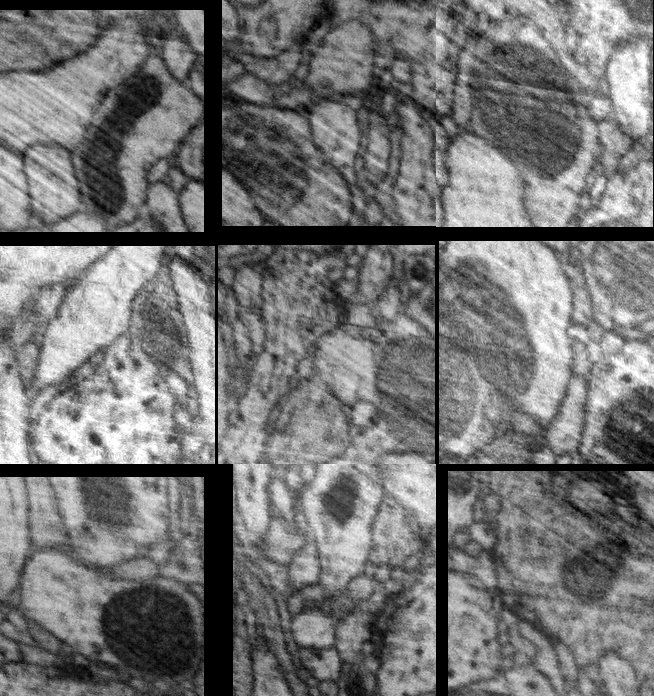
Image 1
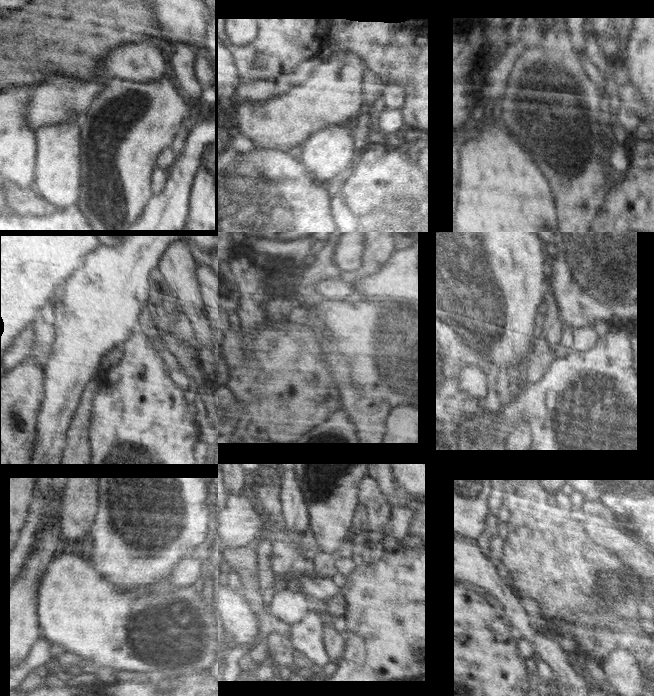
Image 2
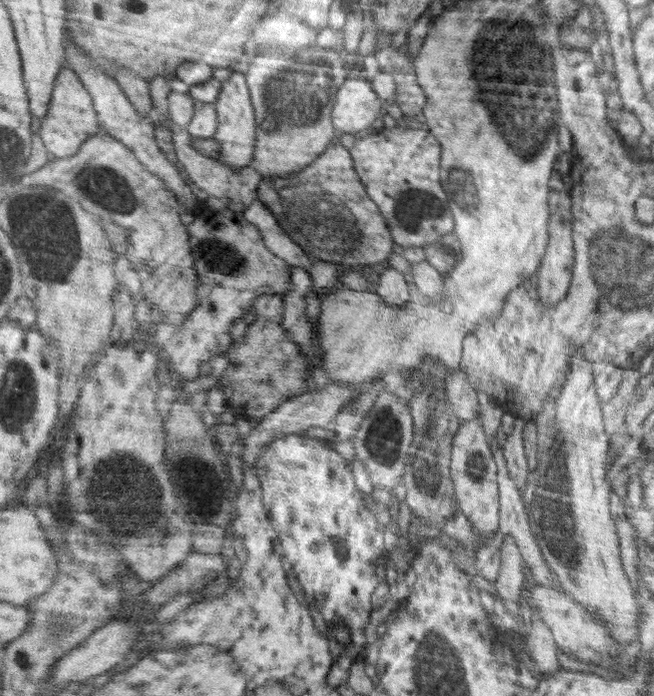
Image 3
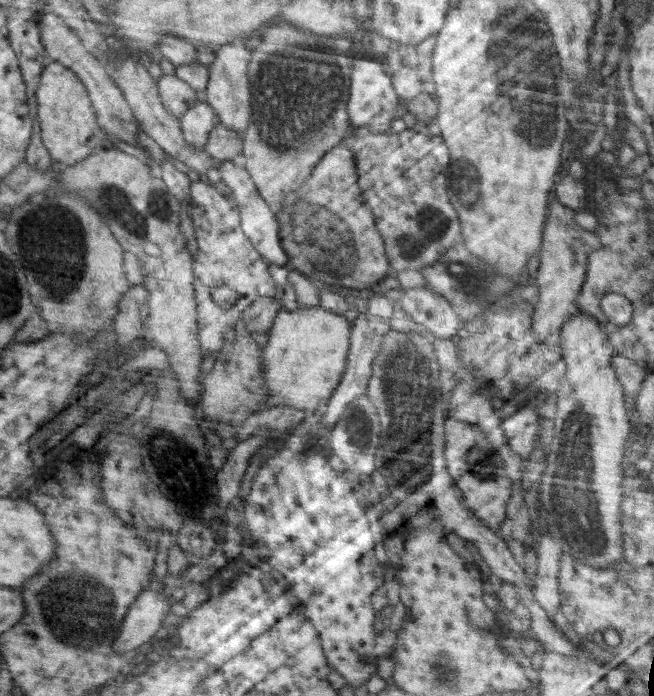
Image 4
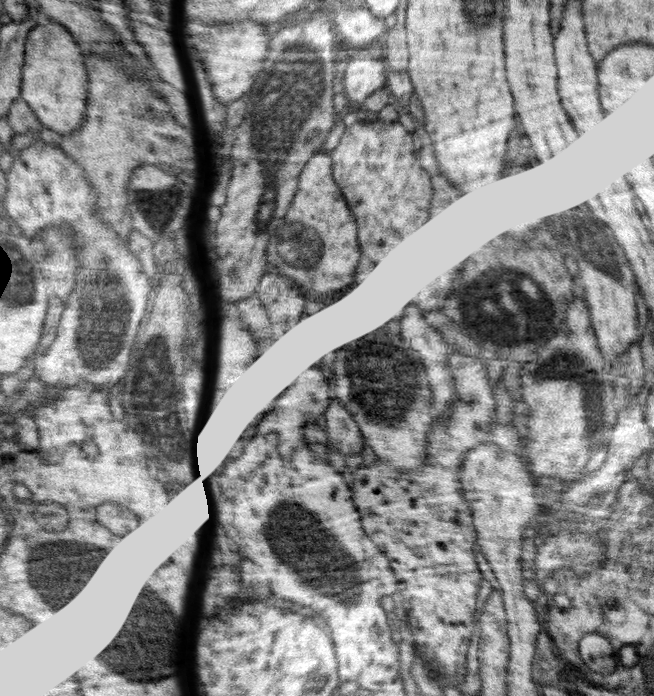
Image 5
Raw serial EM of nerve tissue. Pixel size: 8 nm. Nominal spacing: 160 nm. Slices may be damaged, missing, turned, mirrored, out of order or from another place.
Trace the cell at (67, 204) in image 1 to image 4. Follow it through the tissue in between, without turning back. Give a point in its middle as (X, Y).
(69, 127)

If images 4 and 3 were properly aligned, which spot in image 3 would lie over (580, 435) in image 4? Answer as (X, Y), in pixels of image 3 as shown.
(561, 443)

